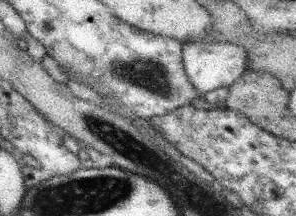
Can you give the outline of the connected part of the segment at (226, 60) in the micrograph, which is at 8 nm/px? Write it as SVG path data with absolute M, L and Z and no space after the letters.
M208 40L182 44L182 61L187 78L201 96L216 88L230 87L249 69L249 60L246 56L246 50L235 43Z

